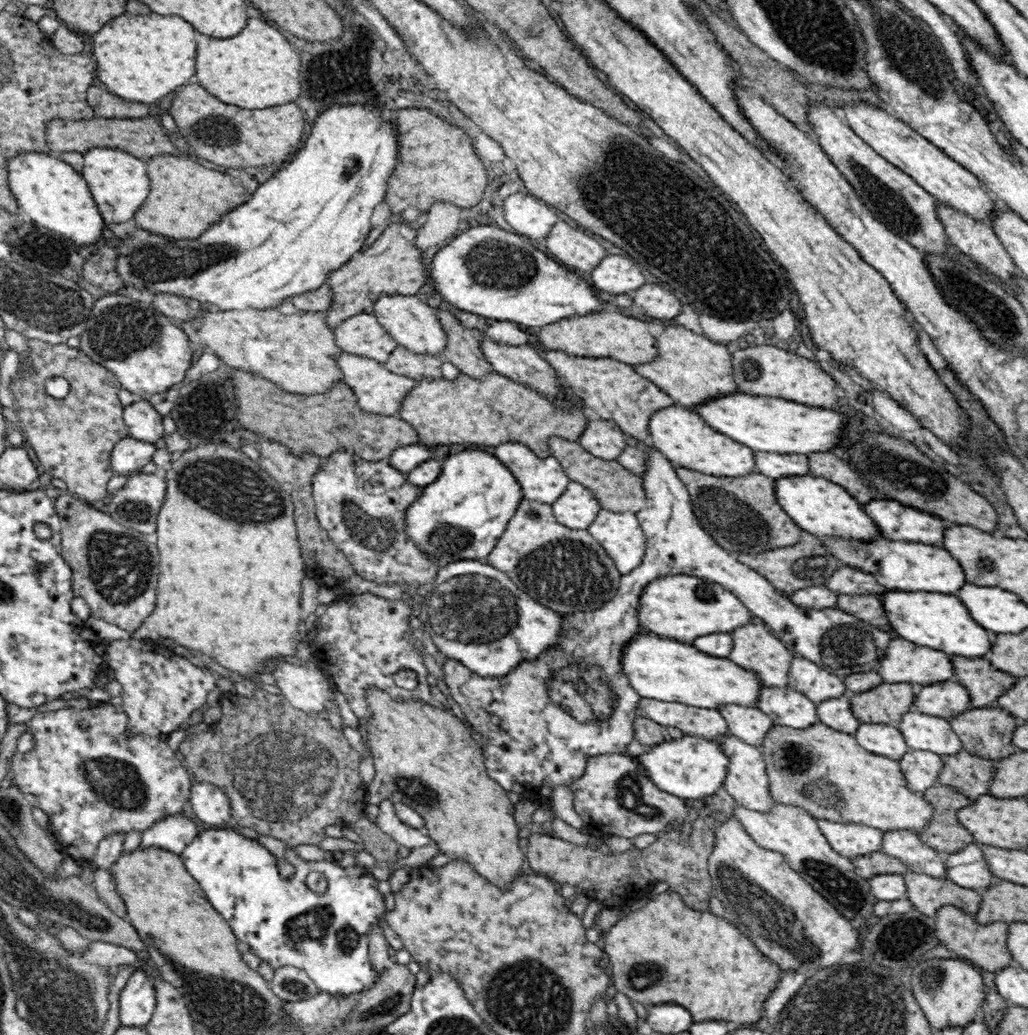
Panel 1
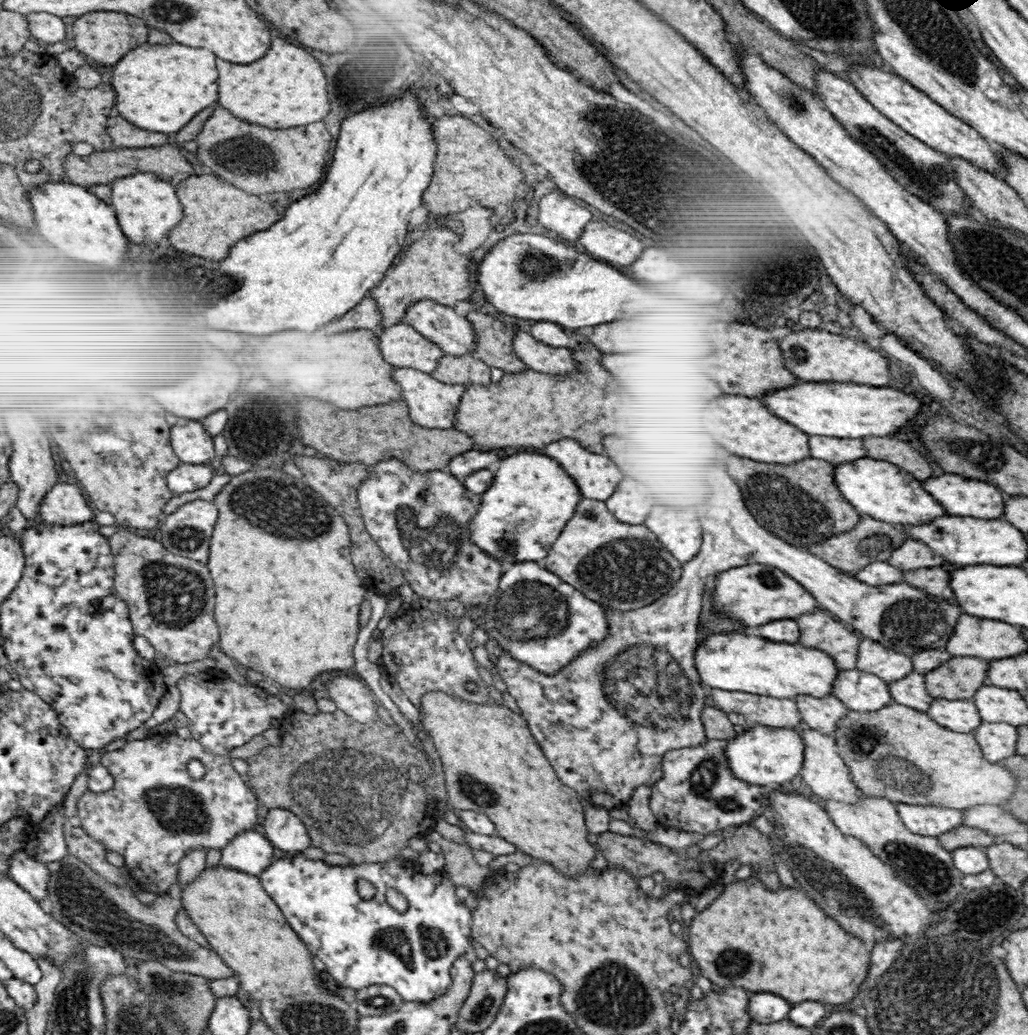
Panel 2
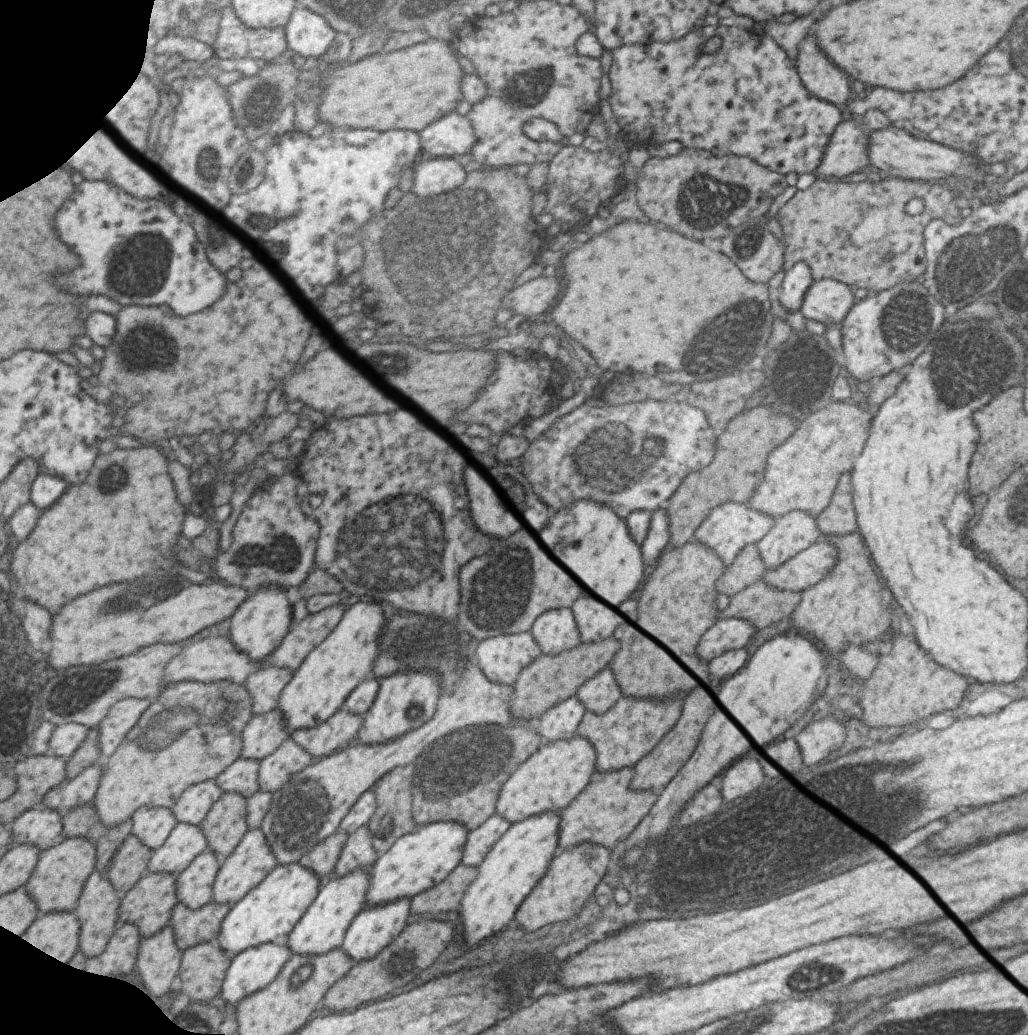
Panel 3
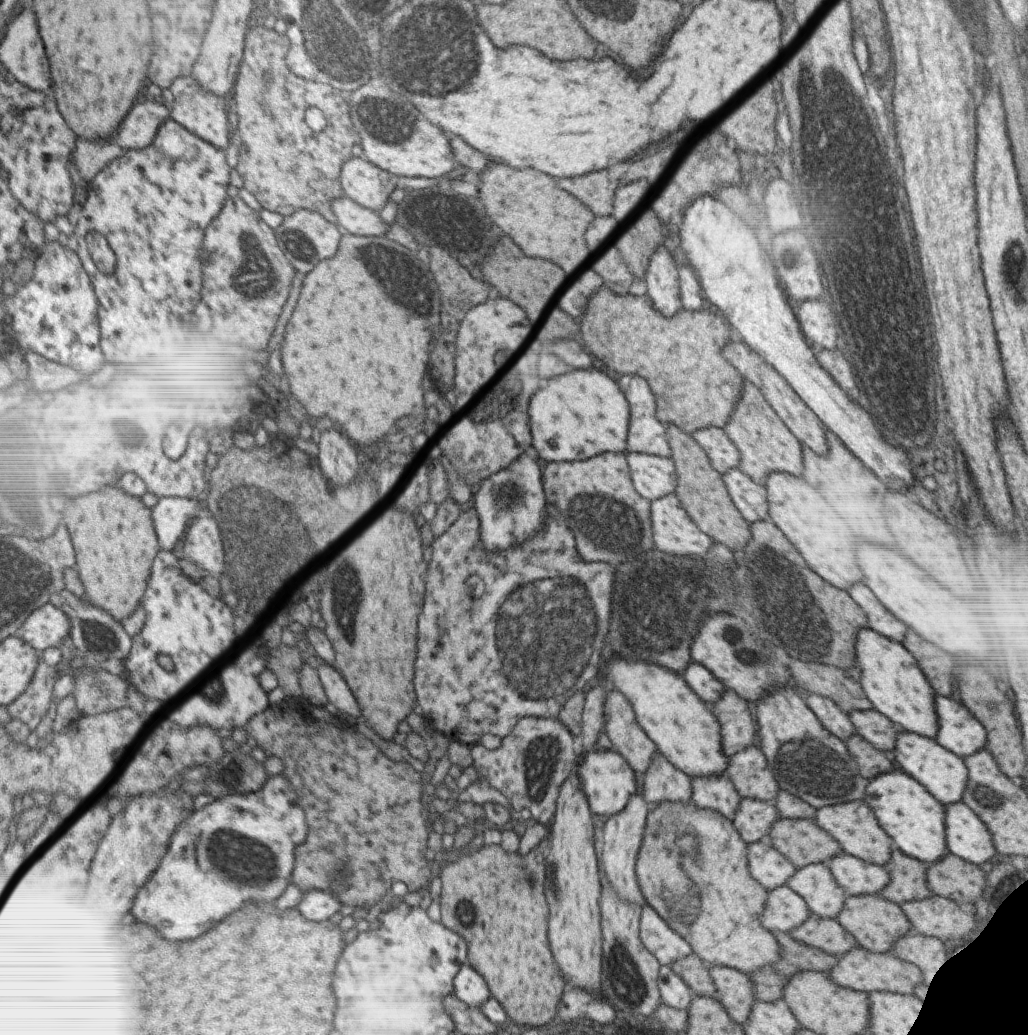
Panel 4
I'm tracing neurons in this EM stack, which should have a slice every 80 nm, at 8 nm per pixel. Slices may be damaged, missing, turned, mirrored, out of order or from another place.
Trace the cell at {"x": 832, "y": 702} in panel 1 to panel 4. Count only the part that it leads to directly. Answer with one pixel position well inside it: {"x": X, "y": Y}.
{"x": 752, "y": 819}

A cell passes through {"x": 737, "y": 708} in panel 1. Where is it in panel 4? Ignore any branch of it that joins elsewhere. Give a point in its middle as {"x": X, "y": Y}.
{"x": 661, "y": 780}

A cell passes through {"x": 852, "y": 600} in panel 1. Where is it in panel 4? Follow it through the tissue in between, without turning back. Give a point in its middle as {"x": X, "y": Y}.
{"x": 872, "y": 762}

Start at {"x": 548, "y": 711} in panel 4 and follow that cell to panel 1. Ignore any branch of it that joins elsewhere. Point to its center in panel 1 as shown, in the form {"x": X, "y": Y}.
{"x": 544, "y": 720}

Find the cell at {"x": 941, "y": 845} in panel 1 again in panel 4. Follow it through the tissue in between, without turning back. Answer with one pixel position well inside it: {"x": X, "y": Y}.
{"x": 796, "y": 958}

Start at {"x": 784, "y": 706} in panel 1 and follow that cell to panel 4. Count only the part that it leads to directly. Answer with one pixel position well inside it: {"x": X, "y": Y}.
{"x": 716, "y": 792}

